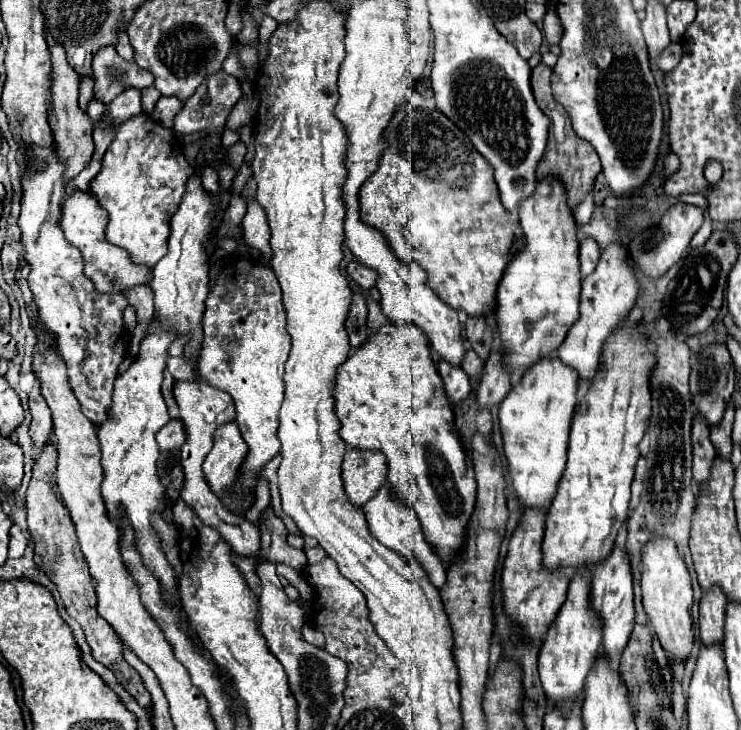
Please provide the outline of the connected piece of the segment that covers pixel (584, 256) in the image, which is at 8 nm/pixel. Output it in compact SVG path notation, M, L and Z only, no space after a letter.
M587 237L579 247L579 263L581 263L581 277L583 279L595 271L599 257L601 257L601 249L597 247L597 243L593 239Z

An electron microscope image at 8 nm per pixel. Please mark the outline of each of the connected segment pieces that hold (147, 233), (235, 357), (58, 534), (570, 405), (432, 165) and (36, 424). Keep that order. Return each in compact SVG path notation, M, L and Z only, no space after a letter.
M141 113L121 121L113 131L113 141L103 157L101 173L91 181L89 191L97 195L103 209L109 211L107 241L121 245L135 265L153 269L167 253L169 221L183 201L187 179L193 175L181 151L181 143L171 129Z
M235 259L229 267L223 269L219 275L217 283L209 291L209 297L205 301L205 313L203 313L203 347L201 347L201 357L197 361L197 369L203 381L207 381L211 387L225 391L233 397L235 401L235 423L239 425L239 431L249 445L249 457L245 459L245 465L241 469L241 479L239 487L251 489L257 483L261 467L279 453L281 443L277 439L277 413L283 401L283 365L285 357L289 355L291 349L291 337L285 329L285 309L281 303L281 287L279 281L275 279L273 271L259 261L245 261L245 259Z
M49 441L33 465L33 477L31 477L31 483L27 489L27 525L29 525L29 533L33 537L33 545L35 545L35 563L55 583L57 591L61 593L61 601L63 601L67 613L83 627L83 631L87 635L87 643L93 651L93 657L99 663L107 665L117 675L117 679L139 701L139 705L149 707L151 697L149 697L147 689L143 687L139 673L133 667L129 667L127 661L123 659L121 639L115 635L115 631L109 627L109 623L97 613L95 581L89 573L89 565L81 553L81 547L77 545L75 525L69 517L69 511L65 509L65 503L61 501L57 481L55 481L55 463L57 463L57 447L53 441Z
M543 361L537 369L529 369L519 383L513 385L505 401L499 405L499 425L503 433L503 451L507 457L507 471L511 477L511 485L515 489L517 501L521 507L545 509L553 497L557 495L557 485L565 471L567 459L567 441L569 441L569 423L577 405L577 373L573 369L565 369L561 361Z
M407 103L397 105L383 135L389 149L381 153L377 171L359 191L361 221L385 233L385 241L399 261L405 261L405 265L417 263L427 275L427 285L449 307L463 309L467 315L483 315L485 307L495 303L505 265L513 259L517 245L521 245L519 221L499 201L493 167L477 153L469 137L439 109L423 111Z
M39 381L35 383L33 391L29 393L29 409L31 409L31 415L33 415L29 435L31 435L37 451L39 451L47 443L47 439L51 439L51 429L53 429L51 413L49 413L49 407L45 403L45 397L41 395Z

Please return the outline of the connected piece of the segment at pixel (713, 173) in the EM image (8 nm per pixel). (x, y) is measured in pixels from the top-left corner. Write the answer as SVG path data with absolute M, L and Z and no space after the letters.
M709 161L707 167L705 167L705 173L707 173L707 181L717 183L717 181L721 179L721 173L723 173L721 163L719 163L719 161Z

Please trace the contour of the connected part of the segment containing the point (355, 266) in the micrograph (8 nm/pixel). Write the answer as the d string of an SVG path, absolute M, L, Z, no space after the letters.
M351 261L349 265L347 265L347 275L361 287L361 289L371 289L371 287L375 287L375 283L377 283L377 273L375 273L375 269L371 269L371 267L367 267L367 265L363 265L363 263L359 263L359 261Z

